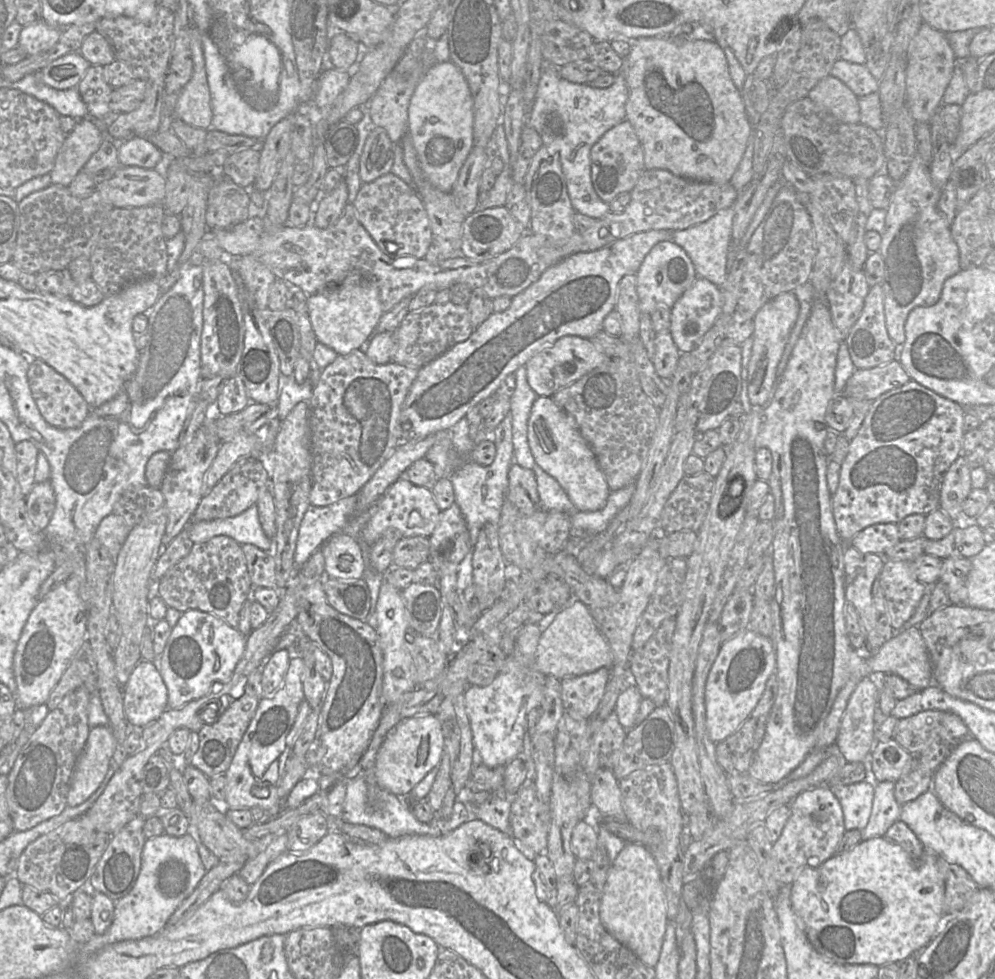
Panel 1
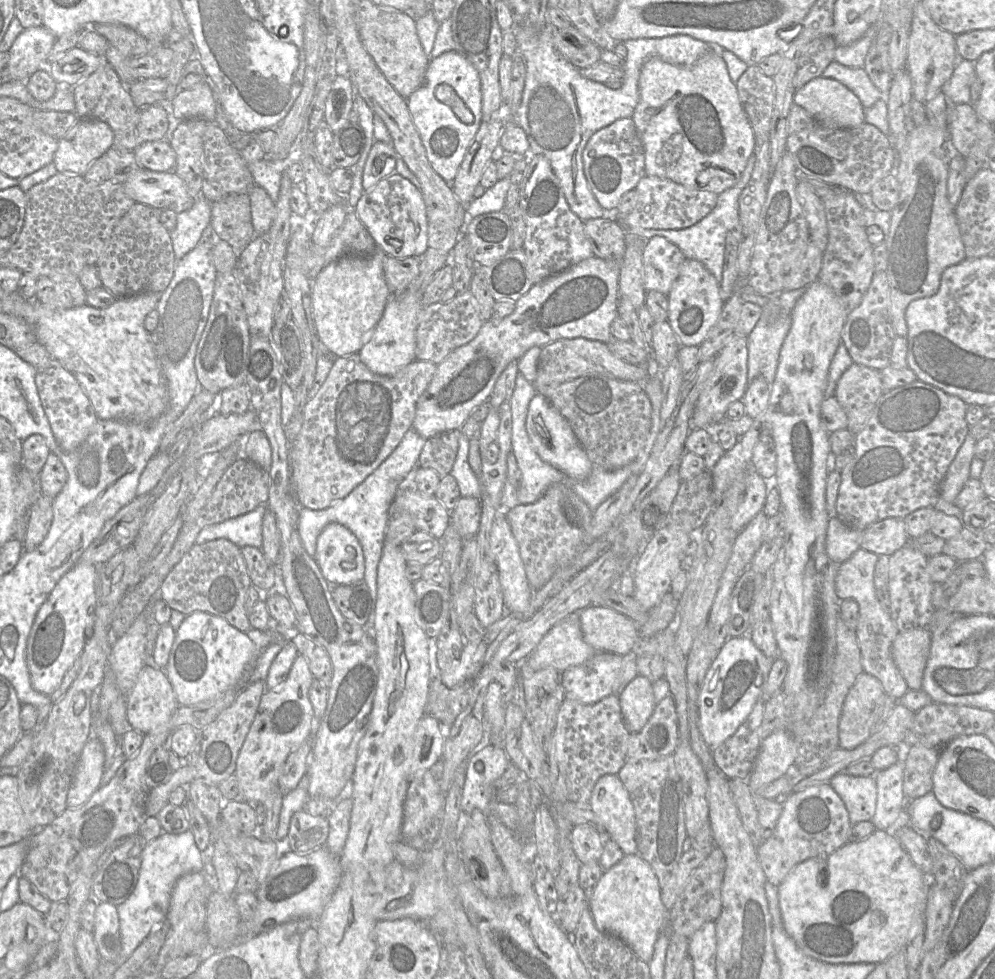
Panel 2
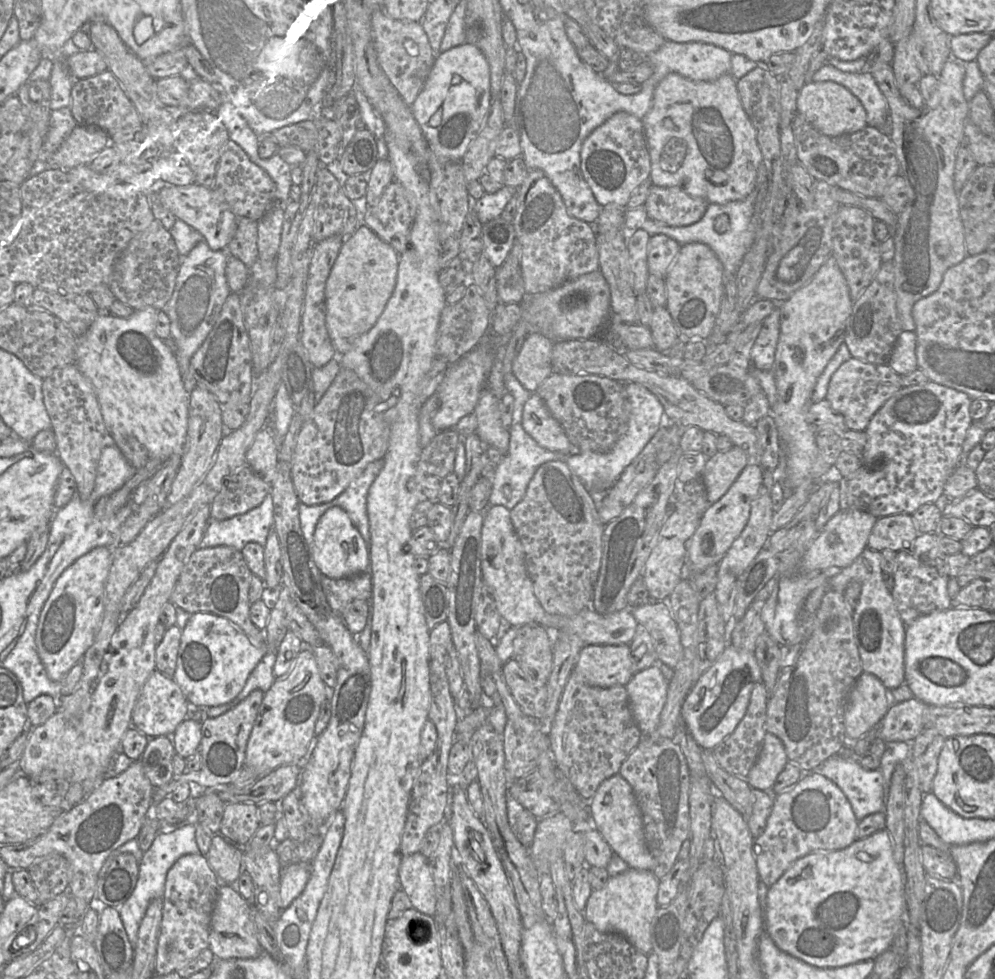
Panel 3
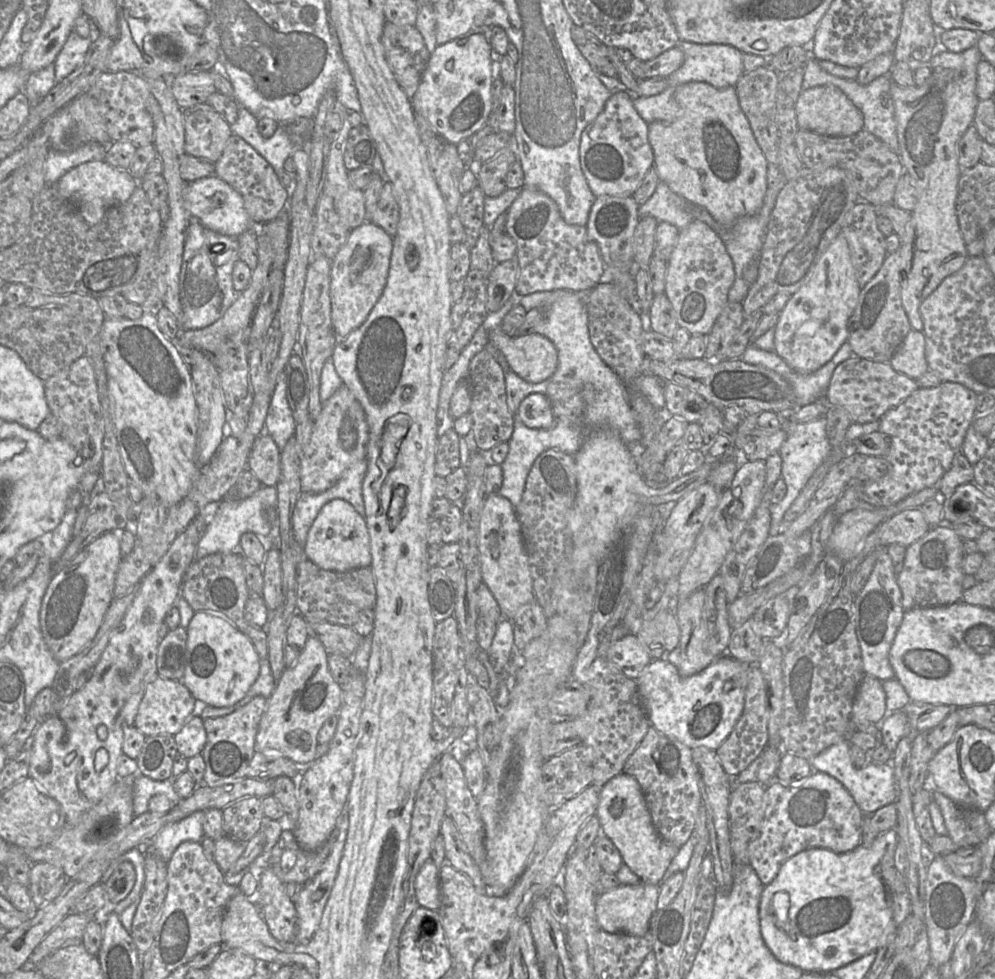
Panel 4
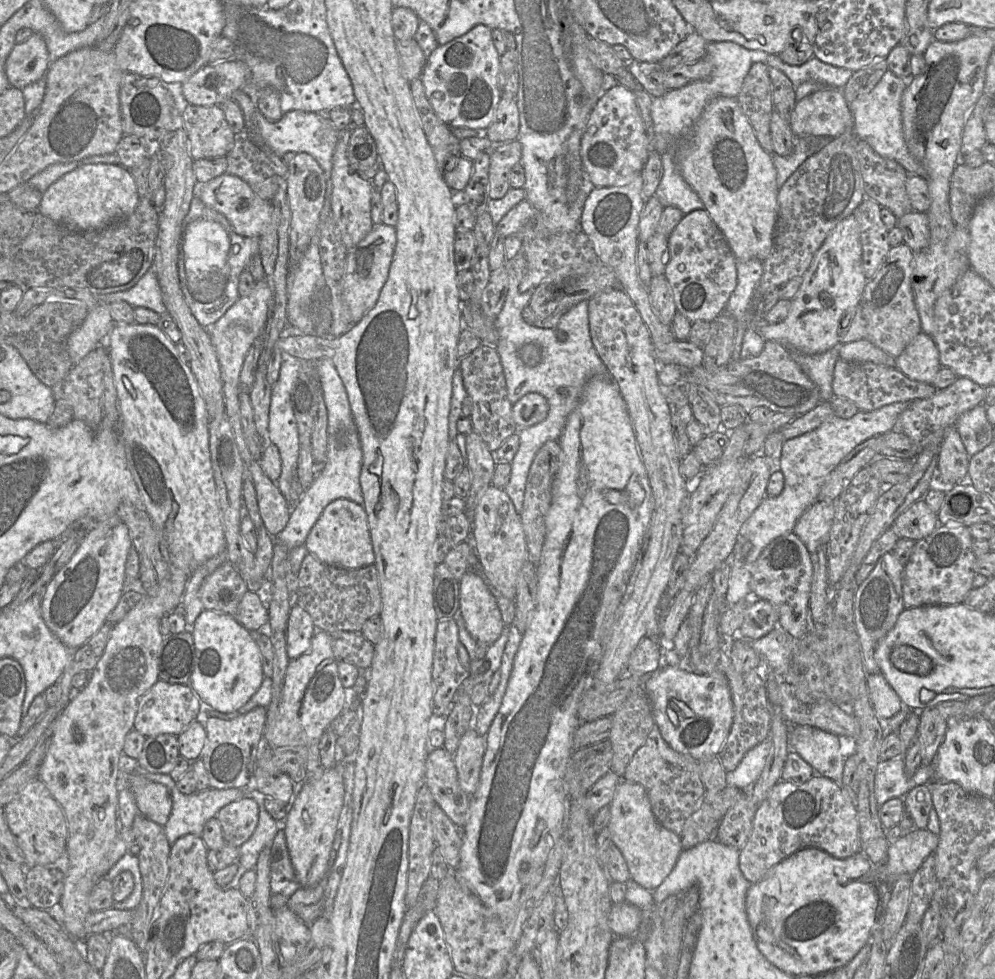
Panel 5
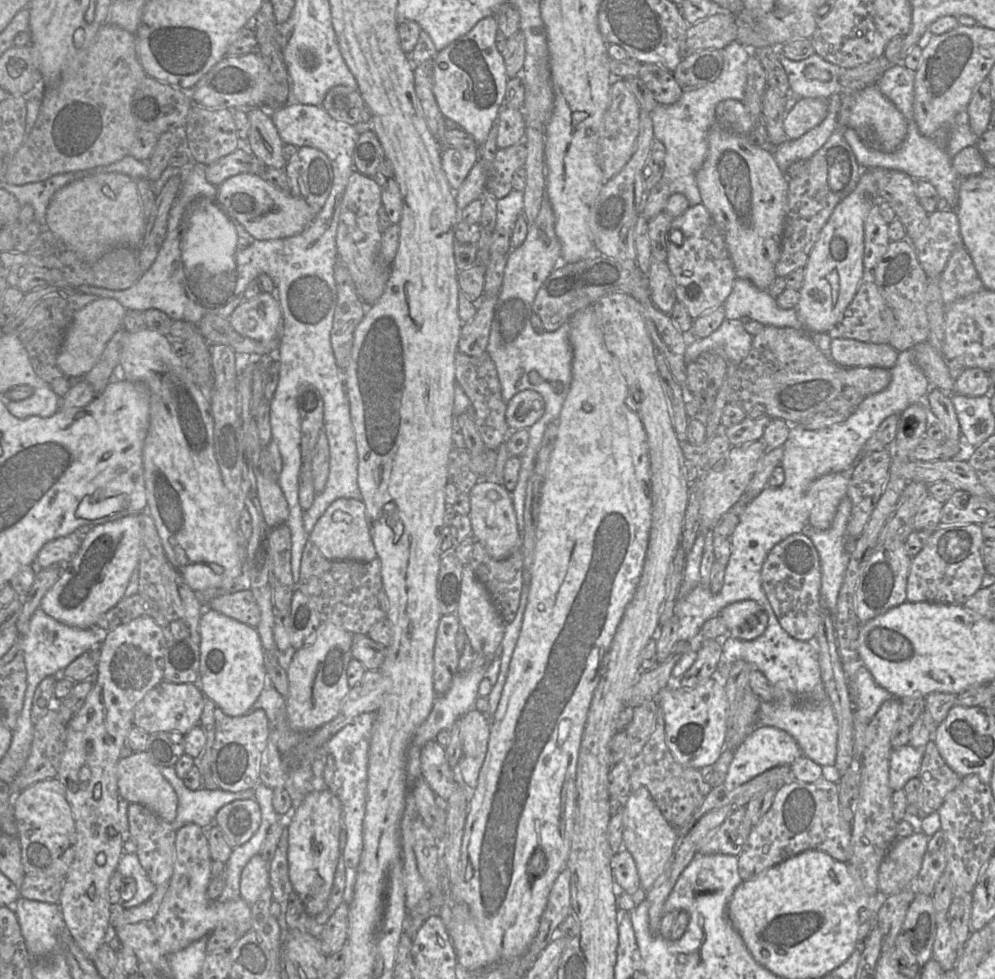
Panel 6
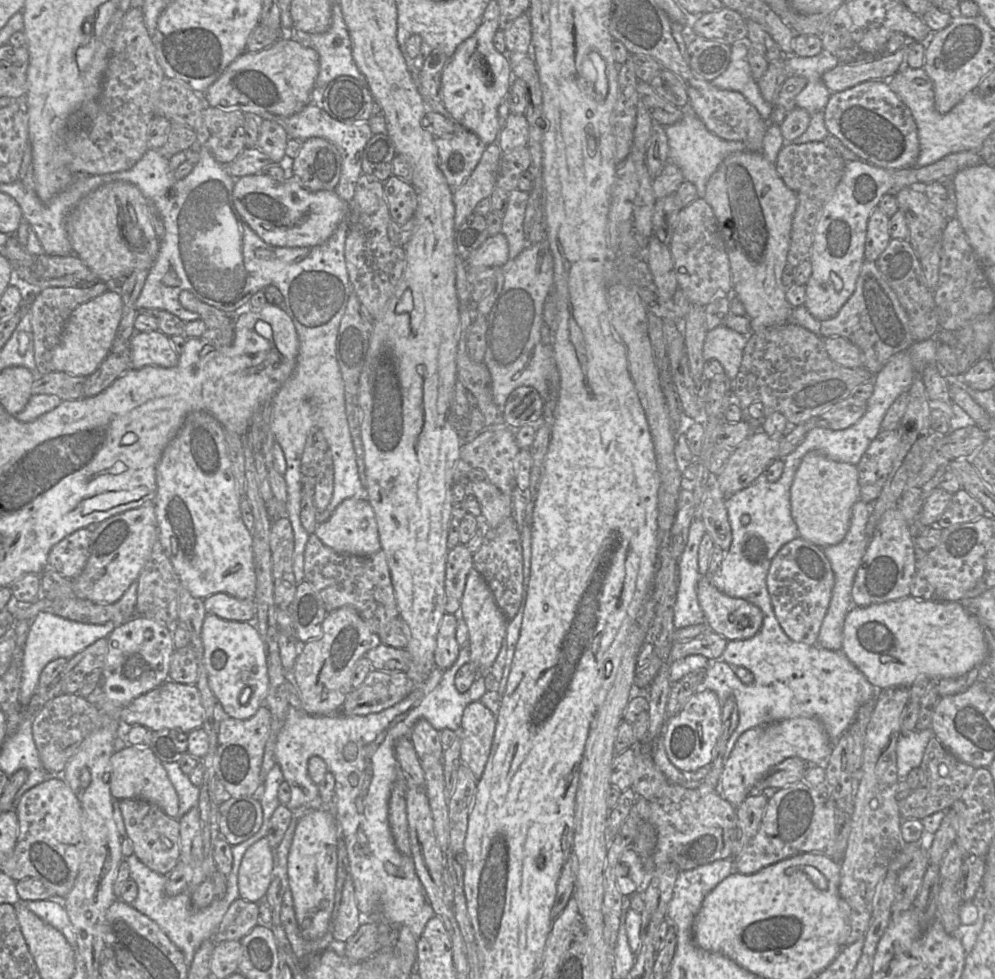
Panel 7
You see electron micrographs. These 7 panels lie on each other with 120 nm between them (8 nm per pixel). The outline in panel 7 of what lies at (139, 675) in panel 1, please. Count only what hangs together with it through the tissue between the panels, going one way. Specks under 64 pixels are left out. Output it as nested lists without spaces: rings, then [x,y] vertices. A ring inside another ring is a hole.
[[[167,680],[125,705],[120,715],[120,721],[124,727],[139,725],[148,728],[152,732],[177,730],[189,734],[195,729],[202,728],[204,709],[196,685],[180,684]]]

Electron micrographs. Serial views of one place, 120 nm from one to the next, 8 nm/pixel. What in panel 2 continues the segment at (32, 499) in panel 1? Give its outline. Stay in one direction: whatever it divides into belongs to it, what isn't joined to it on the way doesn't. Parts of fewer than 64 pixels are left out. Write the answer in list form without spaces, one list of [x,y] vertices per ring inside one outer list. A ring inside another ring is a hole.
[[[41,494],[28,514],[24,552],[36,549],[47,536],[53,520],[53,499]]]

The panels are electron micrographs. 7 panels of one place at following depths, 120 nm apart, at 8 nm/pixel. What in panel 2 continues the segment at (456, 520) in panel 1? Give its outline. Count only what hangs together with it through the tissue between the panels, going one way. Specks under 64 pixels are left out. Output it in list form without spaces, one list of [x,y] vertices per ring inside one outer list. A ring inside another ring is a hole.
[[[461,497],[450,512],[450,524],[457,530],[463,541],[475,537],[481,513],[480,501],[474,497]]]

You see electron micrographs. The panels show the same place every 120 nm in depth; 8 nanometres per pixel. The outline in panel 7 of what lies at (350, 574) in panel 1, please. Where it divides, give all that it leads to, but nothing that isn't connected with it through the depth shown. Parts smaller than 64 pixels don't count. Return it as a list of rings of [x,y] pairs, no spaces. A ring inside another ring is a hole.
[[[366,498],[341,502],[327,521],[317,524],[314,534],[338,554],[367,557],[381,550],[375,513]]]

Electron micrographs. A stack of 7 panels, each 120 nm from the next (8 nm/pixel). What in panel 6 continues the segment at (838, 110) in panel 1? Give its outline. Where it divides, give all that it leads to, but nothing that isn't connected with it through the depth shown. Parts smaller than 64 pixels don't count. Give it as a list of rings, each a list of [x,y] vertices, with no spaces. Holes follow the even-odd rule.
[[[801,98],[785,115],[783,127],[788,140],[796,140],[818,126],[827,116],[828,100]]]

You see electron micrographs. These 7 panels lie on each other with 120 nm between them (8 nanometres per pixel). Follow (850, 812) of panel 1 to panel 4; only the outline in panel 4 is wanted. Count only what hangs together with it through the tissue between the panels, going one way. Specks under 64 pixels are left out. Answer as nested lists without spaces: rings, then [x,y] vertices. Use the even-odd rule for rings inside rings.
[[[847,741],[831,745],[812,757],[809,762],[813,771],[824,772],[837,779],[848,790],[865,815],[871,815],[879,808],[897,801],[898,788],[892,764],[868,763],[863,768],[855,768],[851,761],[850,744]]]

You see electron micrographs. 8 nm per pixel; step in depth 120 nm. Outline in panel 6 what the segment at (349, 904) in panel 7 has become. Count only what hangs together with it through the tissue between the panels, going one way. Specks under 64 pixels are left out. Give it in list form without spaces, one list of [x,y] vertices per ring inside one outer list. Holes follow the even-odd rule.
[[[342,902],[325,924],[319,940],[326,956],[341,950],[348,938],[349,903]]]

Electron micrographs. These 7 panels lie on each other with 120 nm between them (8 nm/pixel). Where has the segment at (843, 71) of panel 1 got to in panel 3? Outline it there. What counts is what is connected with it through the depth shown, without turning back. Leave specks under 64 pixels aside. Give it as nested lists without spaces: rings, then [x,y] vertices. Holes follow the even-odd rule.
[[[826,63],[812,76],[811,81],[832,81],[846,87],[863,105],[867,125],[882,129],[889,122],[888,102],[869,71],[843,72]]]

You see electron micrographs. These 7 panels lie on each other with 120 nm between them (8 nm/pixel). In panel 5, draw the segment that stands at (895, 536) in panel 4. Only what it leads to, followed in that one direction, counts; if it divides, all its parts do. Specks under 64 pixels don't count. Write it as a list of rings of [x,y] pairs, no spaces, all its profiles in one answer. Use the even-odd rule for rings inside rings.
[[[924,499],[914,502],[894,521],[890,528],[899,538],[919,541],[930,535],[939,525],[937,514]]]

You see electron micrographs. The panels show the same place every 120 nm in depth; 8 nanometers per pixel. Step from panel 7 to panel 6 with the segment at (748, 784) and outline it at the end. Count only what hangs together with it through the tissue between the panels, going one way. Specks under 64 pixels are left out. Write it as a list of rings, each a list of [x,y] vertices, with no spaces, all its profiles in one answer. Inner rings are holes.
[[[757,726],[735,750],[723,785],[732,790],[773,767],[790,766],[801,756],[804,756],[803,752],[790,734],[776,727]]]

